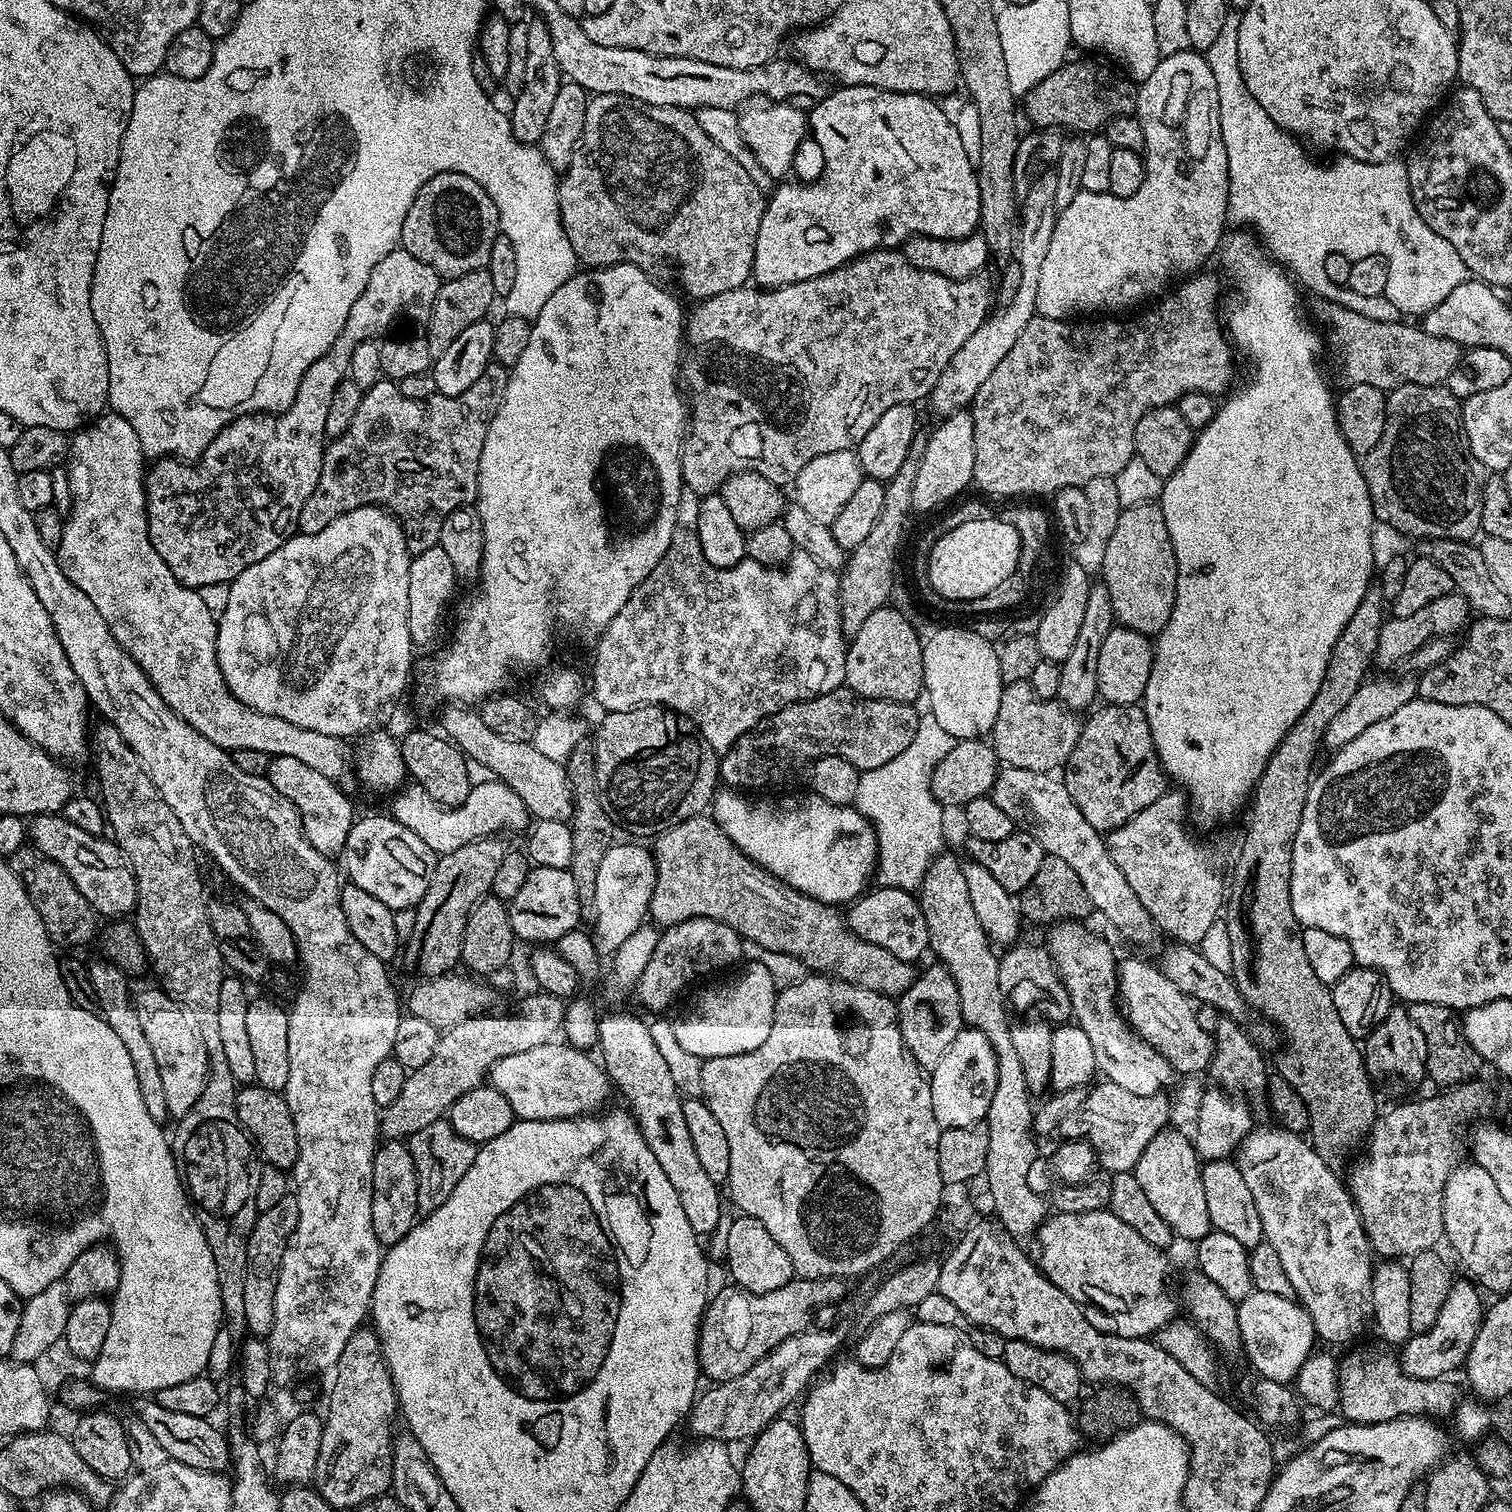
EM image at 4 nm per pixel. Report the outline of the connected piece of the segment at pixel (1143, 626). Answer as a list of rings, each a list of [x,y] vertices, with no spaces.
[[[1159,503],[1151,504],[1135,504],[1124,509],[1118,518],[1118,526],[1114,526],[1114,534],[1110,534],[1108,540],[1103,541],[1104,557],[1100,560],[1100,572],[1102,575],[1102,583],[1106,586],[1106,590],[1110,592],[1110,606],[1112,613],[1116,615],[1116,624],[1140,632],[1143,636],[1155,638],[1159,636],[1161,630],[1166,626],[1166,622],[1170,622],[1172,611],[1174,610],[1174,598],[1176,597],[1176,587],[1178,586],[1178,562],[1174,558],[1174,546],[1170,542],[1170,530],[1166,530],[1166,518],[1162,518],[1162,510]]]

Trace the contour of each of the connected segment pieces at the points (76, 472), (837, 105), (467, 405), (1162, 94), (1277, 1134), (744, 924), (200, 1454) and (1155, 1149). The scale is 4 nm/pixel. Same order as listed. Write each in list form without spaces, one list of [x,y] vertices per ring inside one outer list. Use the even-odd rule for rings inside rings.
[[[108,410],[84,425],[71,437],[70,455],[66,461],[72,506],[67,509],[62,542],[54,550],[62,574],[66,574],[74,586],[78,586],[112,627],[112,636],[119,642],[134,663],[146,674],[146,678],[158,690],[158,694],[170,706],[172,712],[187,722],[198,735],[206,737],[214,746],[229,753],[261,752],[264,758],[285,756],[306,762],[310,770],[318,770],[325,778],[344,782],[350,776],[350,744],[347,739],[330,734],[318,734],[318,730],[306,730],[286,722],[286,718],[274,718],[270,714],[254,711],[238,702],[226,686],[216,653],[217,617],[208,602],[195,588],[187,588],[170,574],[170,566],[158,558],[158,550],[150,542],[148,533],[148,499],[144,493],[146,457],[134,426],[118,413]]]
[[[848,85],[837,87],[829,91],[827,96],[815,101],[811,105],[810,115],[806,124],[810,129],[810,136],[816,139],[820,147],[820,156],[824,159],[824,177],[813,184],[784,184],[775,189],[767,197],[762,214],[762,222],[758,226],[758,238],[754,250],[754,262],[752,263],[751,279],[761,289],[781,288],[790,286],[794,282],[809,280],[815,276],[821,276],[832,272],[835,268],[841,268],[849,260],[866,252],[875,252],[877,248],[899,249],[912,236],[929,236],[939,240],[961,240],[973,235],[980,227],[980,194],[978,192],[978,178],[976,177],[977,165],[968,157],[969,145],[964,144],[956,129],[955,119],[947,116],[939,108],[937,101],[929,95],[918,93],[891,92],[886,89],[878,89],[870,85]]]
[[[493,362],[486,366],[482,378],[478,378],[470,390],[462,390],[462,394],[457,396],[435,394],[425,400],[406,398],[397,381],[387,378],[381,378],[374,382],[374,386],[364,389],[364,397],[362,402],[358,402],[354,422],[350,422],[346,434],[335,437],[324,449],[318,486],[314,486],[314,494],[306,498],[306,506],[302,506],[298,514],[296,527],[299,535],[318,534],[318,530],[334,522],[334,518],[367,504],[374,504],[387,508],[396,517],[412,556],[437,547],[445,518],[456,508],[463,508],[475,501],[486,434],[490,430],[490,422],[494,422],[502,406],[508,374],[509,369],[505,365]]]
[[[1189,50],[1182,54],[1170,54],[1161,58],[1154,74],[1150,74],[1139,85],[1136,93],[1135,115],[1142,126],[1145,136],[1144,181],[1142,190],[1133,196],[1116,196],[1112,192],[1085,192],[1081,190],[1077,197],[1065,208],[1059,209],[1054,226],[1054,235],[1050,238],[1050,247],[1042,262],[1042,275],[1038,282],[1038,298],[1036,310],[1039,315],[1055,320],[1076,318],[1079,312],[1084,314],[1104,314],[1107,308],[1132,308],[1139,300],[1147,296],[1155,297],[1163,293],[1173,282],[1199,273],[1200,268],[1208,259],[1217,255],[1218,249],[1226,235],[1224,220],[1228,215],[1228,163],[1226,162],[1226,146],[1222,146],[1222,130],[1218,120],[1218,82],[1214,82],[1214,70],[1210,70],[1207,55],[1196,50]]]
[[[1281,1127],[1260,1128],[1249,1132],[1244,1143],[1238,1149],[1238,1163],[1242,1170],[1242,1178],[1246,1178],[1246,1186],[1250,1194],[1254,1194],[1254,1206],[1258,1206],[1258,1218],[1262,1218],[1262,1230],[1264,1240],[1274,1250],[1278,1250],[1278,1258],[1282,1261],[1282,1266],[1286,1269],[1286,1274],[1290,1277],[1290,1282],[1296,1291],[1296,1300],[1312,1316],[1313,1326],[1316,1328],[1317,1337],[1321,1341],[1329,1340],[1332,1344],[1348,1344],[1351,1340],[1356,1340],[1364,1332],[1364,1327],[1369,1327],[1372,1313],[1371,1280],[1374,1267],[1374,1253],[1368,1243],[1368,1235],[1364,1232],[1364,1224],[1360,1221],[1360,1212],[1352,1200],[1352,1193],[1339,1180],[1337,1173],[1318,1155],[1315,1148],[1303,1135],[1295,1132],[1285,1131]]]
[[[711,815],[686,818],[659,833],[655,840],[657,880],[648,910],[657,925],[673,928],[678,922],[686,922],[690,918],[714,918],[730,926],[744,940],[758,942],[758,946],[766,946],[766,950],[778,950],[778,954],[790,954],[798,958],[813,973],[845,980],[847,984],[857,984],[863,988],[872,987],[872,980],[864,976],[864,972],[868,972],[868,964],[864,964],[864,948],[868,948],[870,942],[860,944],[862,938],[849,930],[841,909],[810,898],[770,874],[740,850],[716,825]]]
[[[140,1398],[136,1404],[135,1419],[141,1420],[154,1434],[155,1440],[166,1450],[168,1460],[177,1464],[194,1466],[198,1470],[207,1472],[223,1473],[229,1467],[230,1455],[228,1449],[228,1440],[225,1433],[219,1428],[216,1429],[209,1417],[194,1418],[194,1414],[181,1414],[179,1410],[165,1410],[158,1406],[154,1398]]]
[[[1167,1126],[1151,1138],[1140,1160],[1135,1164],[1134,1177],[1145,1191],[1154,1210],[1172,1227],[1173,1237],[1198,1242],[1213,1231],[1210,1206],[1206,1204],[1206,1186],[1202,1186],[1202,1161],[1196,1155],[1196,1146],[1174,1126]]]

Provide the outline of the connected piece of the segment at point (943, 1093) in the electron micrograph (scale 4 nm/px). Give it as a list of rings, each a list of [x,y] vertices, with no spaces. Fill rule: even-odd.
[[[961,1028],[958,1038],[950,1042],[950,1050],[942,1054],[942,1062],[938,1062],[938,1066],[930,1072],[930,1102],[934,1102],[934,1118],[938,1118],[941,1129],[974,1126],[987,1121],[990,1100],[994,1098],[997,1086],[998,1062],[986,1034],[982,1034],[976,1028]]]

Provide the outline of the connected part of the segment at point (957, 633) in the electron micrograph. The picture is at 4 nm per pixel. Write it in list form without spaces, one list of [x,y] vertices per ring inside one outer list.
[[[971,627],[940,628],[923,641],[924,692],[932,703],[930,713],[956,741],[984,738],[998,718],[998,702],[1004,689],[994,644],[979,637]]]

